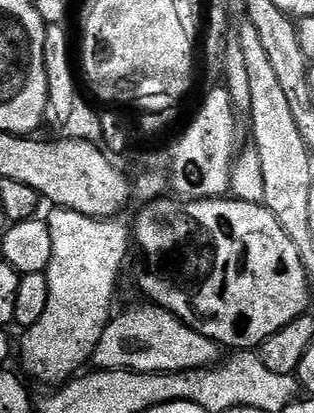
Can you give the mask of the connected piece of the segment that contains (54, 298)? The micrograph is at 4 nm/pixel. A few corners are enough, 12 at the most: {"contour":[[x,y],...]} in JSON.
{"contour":[[68,208],[23,368],[59,386],[92,359],[133,232]]}

